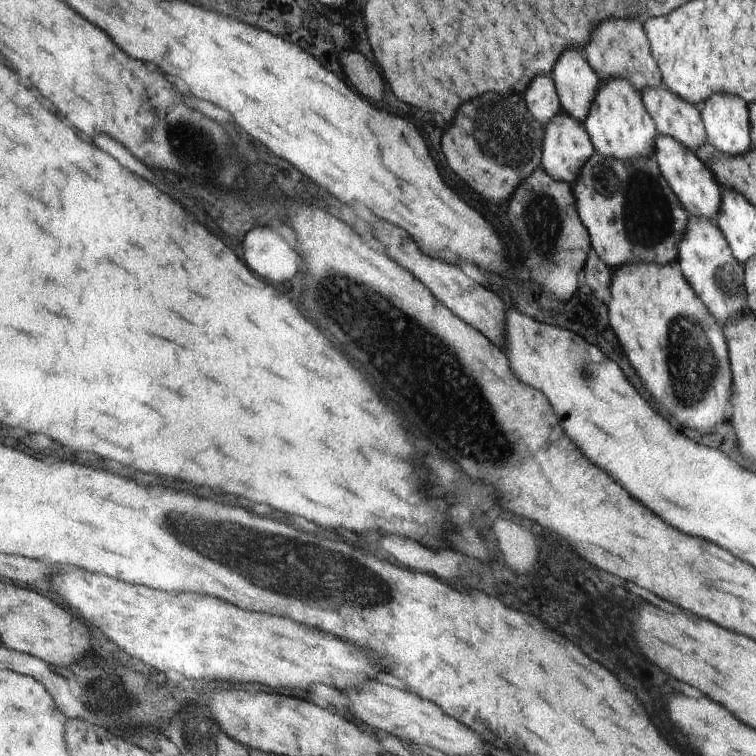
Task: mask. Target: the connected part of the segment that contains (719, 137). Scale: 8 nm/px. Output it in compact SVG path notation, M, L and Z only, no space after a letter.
M718 92L706 100L700 112L710 146L730 156L742 156L750 152L753 142L749 106L740 96Z

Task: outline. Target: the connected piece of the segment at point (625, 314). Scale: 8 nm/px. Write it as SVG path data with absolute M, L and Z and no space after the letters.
M677 260L669 262L668 264L648 264L648 263L628 263L626 268L618 268L616 270L616 282L614 282L614 276L612 276L612 282L610 282L610 294L612 294L612 302L610 302L610 324L620 340L620 344L624 346L626 350L626 356L632 364L632 368L638 372L638 376L642 378L644 386L650 390L650 394L662 404L666 406L674 418L698 432L710 432L716 424L720 424L724 418L726 418L726 404L730 400L730 392L732 392L732 374L730 374L730 364L728 364L728 348L726 348L726 340L724 340L724 334L720 330L720 326L716 324L716 319L712 316L709 310L706 310L707 306L702 304L702 299L697 295L697 292L689 284L681 272L681 266Z

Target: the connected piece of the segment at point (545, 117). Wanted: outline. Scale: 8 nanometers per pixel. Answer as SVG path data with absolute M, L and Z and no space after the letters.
M536 76L526 90L526 104L530 104L530 112L534 112L534 120L543 129L552 122L554 116L561 111L561 102L558 100L557 90L551 76Z

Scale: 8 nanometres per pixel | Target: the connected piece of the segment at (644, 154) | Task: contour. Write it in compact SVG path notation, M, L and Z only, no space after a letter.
M612 78L602 82L584 126L600 156L626 162L630 158L650 158L656 151L658 134L654 122L644 108L641 92L632 88L627 79Z

